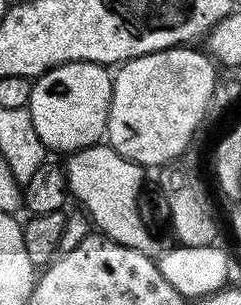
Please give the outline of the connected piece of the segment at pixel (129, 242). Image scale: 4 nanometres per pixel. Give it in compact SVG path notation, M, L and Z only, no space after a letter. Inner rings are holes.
M97 143L71 154L66 161L66 172L69 194L80 200L79 208L88 214L103 236L134 251L149 255L157 252L156 241L147 223L140 218L140 188L144 185L145 173L141 166L114 151L111 145Z

